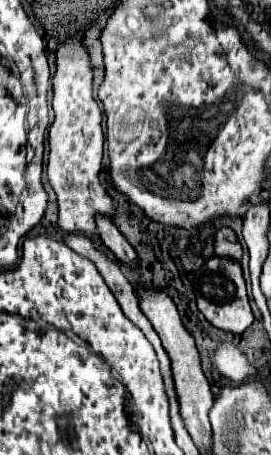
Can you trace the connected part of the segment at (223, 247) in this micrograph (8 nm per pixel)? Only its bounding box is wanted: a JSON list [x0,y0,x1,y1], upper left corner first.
[214,228,242,260]

